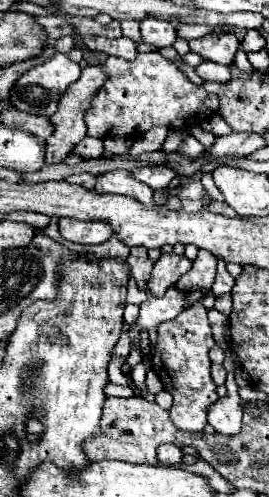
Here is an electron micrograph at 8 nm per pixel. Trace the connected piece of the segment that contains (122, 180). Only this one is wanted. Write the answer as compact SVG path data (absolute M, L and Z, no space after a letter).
M110 171L110 173L100 175L96 179L94 191L96 193L116 193L116 195L134 197L136 201L140 201L148 209L154 207L152 189L146 183L140 183L140 181L132 179L130 171Z

